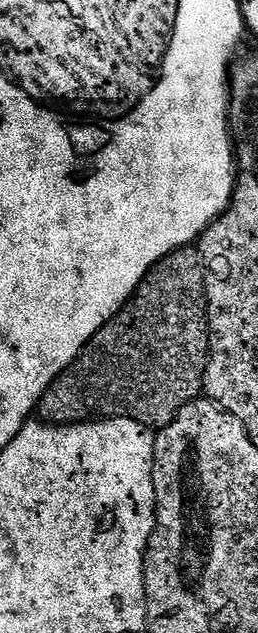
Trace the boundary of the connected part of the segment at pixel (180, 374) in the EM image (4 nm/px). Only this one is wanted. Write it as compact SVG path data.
M183 246L181 250L174 250L147 274L146 279L138 285L134 297L122 307L120 313L114 317L114 321L101 326L96 336L86 345L85 350L78 355L78 359L47 388L44 396L38 401L37 417L55 426L76 426L79 422L97 422L104 418L131 418L149 426L155 432L172 424L172 420L176 420L176 416L189 402L199 401L204 394L206 366L210 363L210 313L206 310L206 304L206 265L202 259L201 249Z

